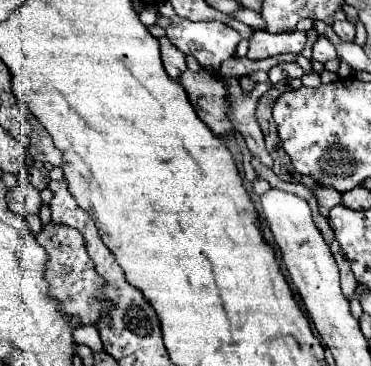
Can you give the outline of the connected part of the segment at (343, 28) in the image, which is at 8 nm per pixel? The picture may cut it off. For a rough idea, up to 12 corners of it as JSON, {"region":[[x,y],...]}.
{"region":[[347,19],[333,23],[343,41],[355,39],[355,25]]}

